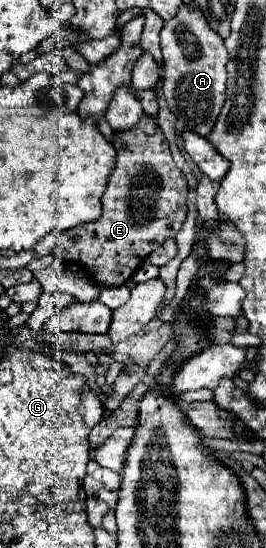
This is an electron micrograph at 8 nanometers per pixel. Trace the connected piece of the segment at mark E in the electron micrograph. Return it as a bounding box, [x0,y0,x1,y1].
[52,114,188,286]

